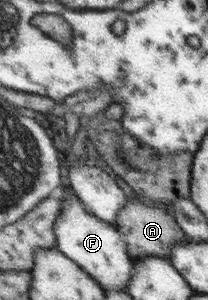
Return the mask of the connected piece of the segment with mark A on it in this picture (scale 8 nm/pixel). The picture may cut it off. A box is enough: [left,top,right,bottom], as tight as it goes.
[117,197,192,260]

